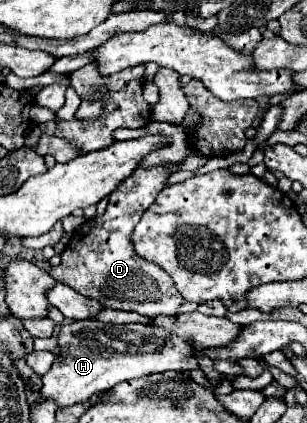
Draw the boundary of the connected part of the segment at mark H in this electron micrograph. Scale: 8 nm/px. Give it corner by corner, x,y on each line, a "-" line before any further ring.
98,319
64,321
60,329
62,357
54,361
52,369
42,377
44,399
54,399
58,407
68,407
90,399
94,393
108,391
120,381
138,379
164,371
192,371
198,369
192,345
178,335
166,333
162,327
148,327
138,323
110,325

